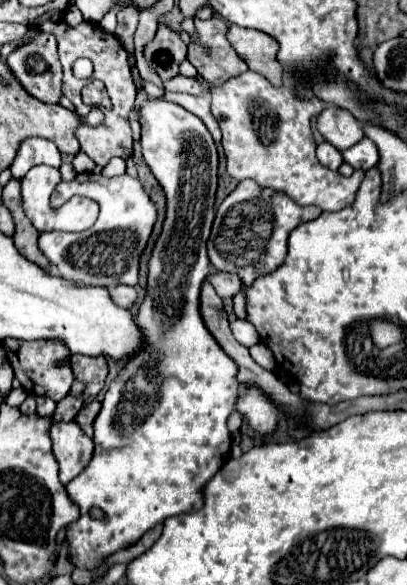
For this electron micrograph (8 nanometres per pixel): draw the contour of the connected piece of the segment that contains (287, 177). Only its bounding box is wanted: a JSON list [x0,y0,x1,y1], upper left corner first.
[211,72,365,210]

